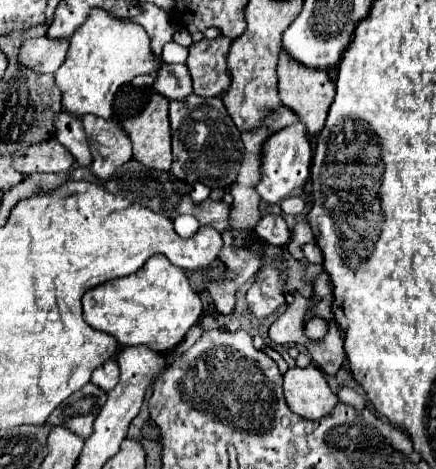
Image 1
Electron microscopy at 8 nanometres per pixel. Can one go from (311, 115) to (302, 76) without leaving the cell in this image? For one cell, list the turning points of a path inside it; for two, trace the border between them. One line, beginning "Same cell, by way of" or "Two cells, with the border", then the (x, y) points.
Same cell, by way of (314, 114), (307, 98)

